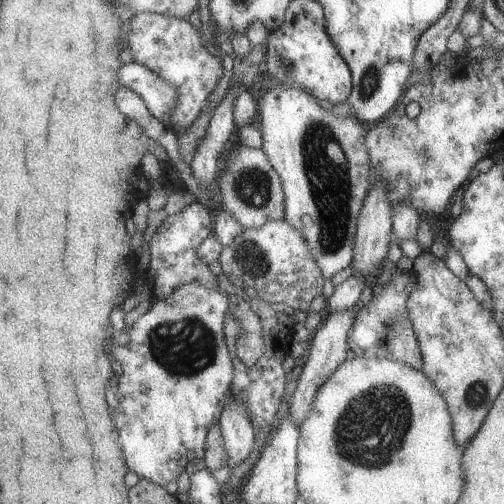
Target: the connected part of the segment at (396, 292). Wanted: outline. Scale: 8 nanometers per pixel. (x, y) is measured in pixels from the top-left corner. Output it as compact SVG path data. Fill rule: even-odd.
M394 272L383 282L383 292L365 305L354 320L350 330L351 350L359 357L389 359L411 365L421 371L424 367L424 354L420 348L418 334L408 311L408 300L418 286L418 275L412 272Z

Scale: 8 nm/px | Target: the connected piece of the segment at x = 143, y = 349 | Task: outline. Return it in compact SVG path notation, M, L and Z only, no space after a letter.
M193 281L186 285L180 286L174 290L168 297L157 299L152 303L150 309L141 315L131 326L131 342L127 346L127 354L123 360L123 376L121 376L121 384L117 390L119 396L119 406L115 410L115 424L119 428L121 434L121 445L124 450L128 470L133 470L140 479L155 481L157 484L164 486L171 481L177 480L179 474L187 468L187 464L193 458L206 458L206 438L213 423L219 423L218 420L222 417L223 409L227 403L228 395L232 390L234 383L234 358L233 351L229 348L226 339L226 318L229 315L229 298L220 290L207 288L199 281Z

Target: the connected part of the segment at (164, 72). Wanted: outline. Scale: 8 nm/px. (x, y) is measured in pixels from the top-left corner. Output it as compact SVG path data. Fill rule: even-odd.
M142 12L133 14L130 19L128 41L135 61L149 67L161 78L174 84L180 92L180 99L172 118L171 129L179 127L187 129L201 114L201 110L209 104L209 94L217 88L223 72L223 64L219 58L207 52L200 29L197 30L189 19L170 17L164 14Z

